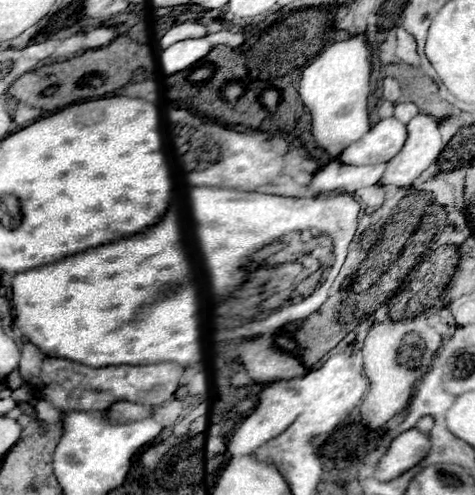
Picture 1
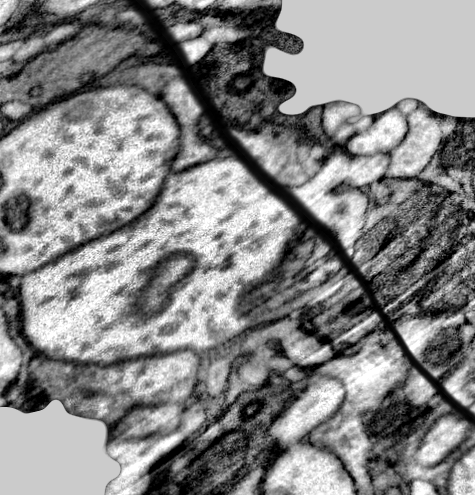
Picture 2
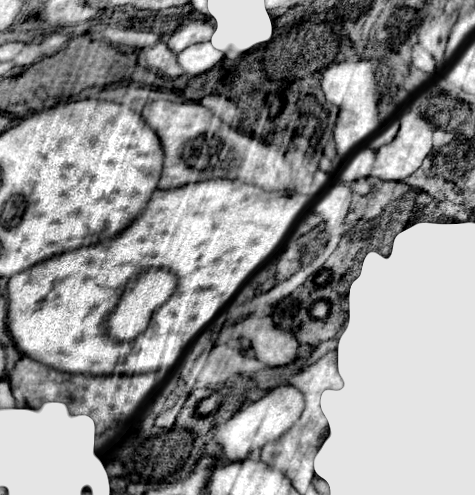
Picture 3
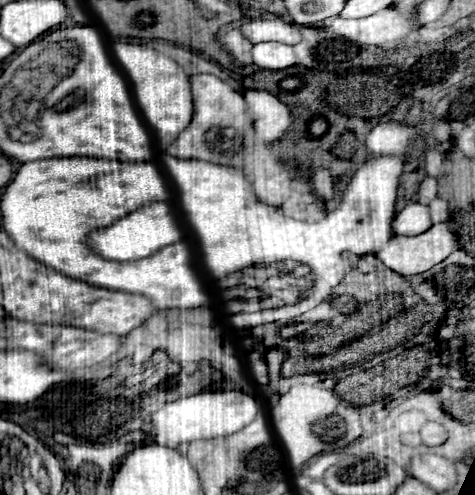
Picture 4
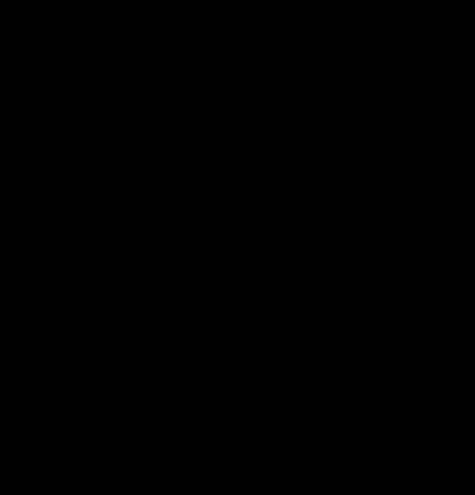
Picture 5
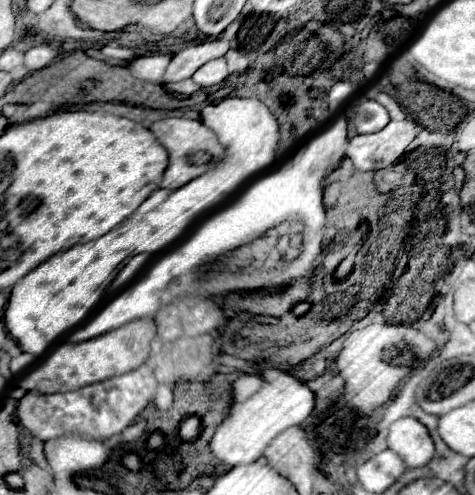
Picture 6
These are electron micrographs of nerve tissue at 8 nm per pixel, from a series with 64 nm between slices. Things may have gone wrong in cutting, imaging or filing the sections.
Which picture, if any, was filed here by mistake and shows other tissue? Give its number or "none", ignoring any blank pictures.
none

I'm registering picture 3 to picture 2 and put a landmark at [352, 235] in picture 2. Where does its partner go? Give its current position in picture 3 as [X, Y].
[340, 225]

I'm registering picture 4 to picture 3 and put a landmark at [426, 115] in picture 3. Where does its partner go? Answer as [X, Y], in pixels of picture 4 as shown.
[460, 230]

